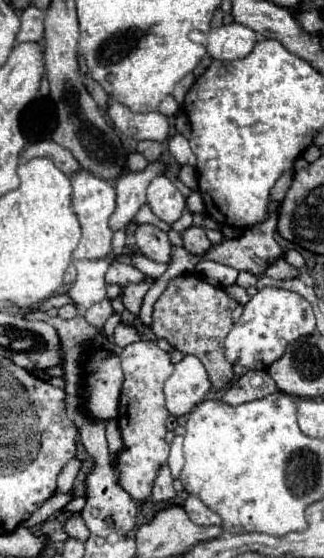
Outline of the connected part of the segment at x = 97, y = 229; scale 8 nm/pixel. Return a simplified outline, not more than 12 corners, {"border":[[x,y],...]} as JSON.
{"border":[[71,175],[81,229],[73,257],[105,259],[117,207],[111,181]]}

